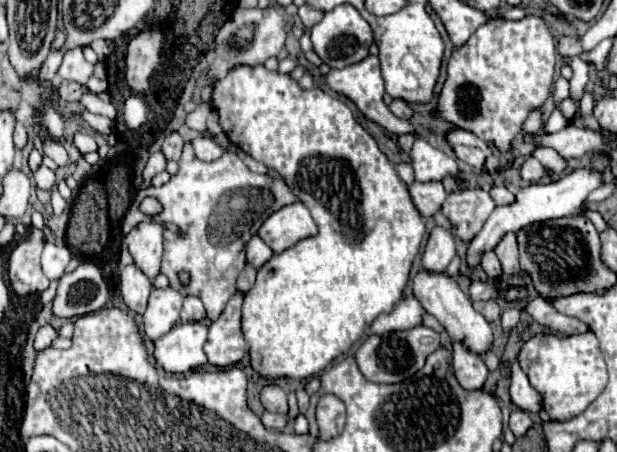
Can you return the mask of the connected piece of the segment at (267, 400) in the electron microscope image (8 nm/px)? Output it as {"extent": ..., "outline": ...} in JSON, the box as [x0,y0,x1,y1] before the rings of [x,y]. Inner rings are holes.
{"extent":[260,386,288,414],"outline":[[[266,386],[260,394],[260,400],[264,404],[264,408],[268,412],[278,412],[278,414],[288,414],[288,400],[286,400],[286,394],[282,388],[278,386]]]}

